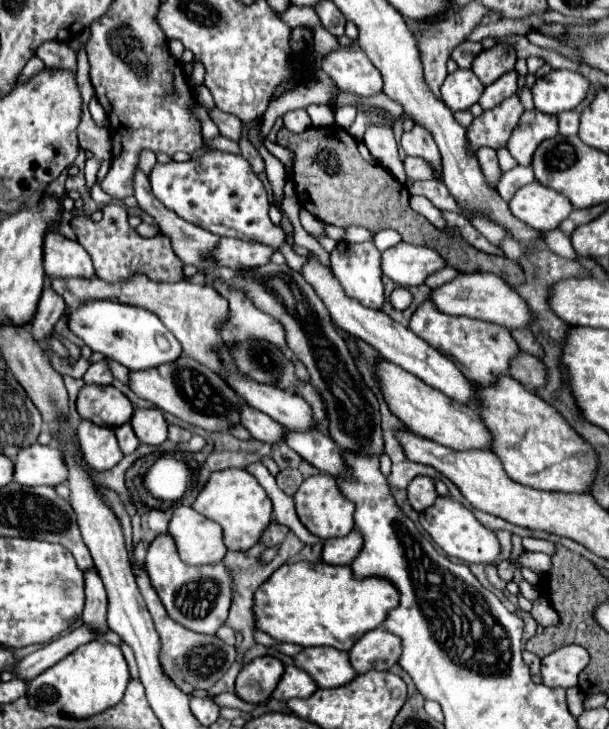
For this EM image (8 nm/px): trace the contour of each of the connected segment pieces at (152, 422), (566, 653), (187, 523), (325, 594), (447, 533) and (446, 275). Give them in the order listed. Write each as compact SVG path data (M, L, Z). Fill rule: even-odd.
M147 408L147 410L135 410L131 416L131 426L135 436L143 444L159 446L167 440L167 422L157 408Z
M563 646L541 660L545 686L577 686L579 672L589 664L589 652L583 646Z
M179 506L173 512L169 534L175 540L181 560L191 566L217 564L227 552L219 524L195 512L191 506Z
M353 530L345 538L329 538L323 546L325 562L293 562L277 568L255 592L255 620L257 626L269 636L281 642L293 642L301 646L333 646L349 650L365 632L383 624L383 616L395 604L399 604L399 592L389 580L367 576L367 580L355 580L349 564L359 556L363 536Z
M437 496L431 508L425 508L419 514L419 522L423 530L435 540L437 546L451 558L459 558L461 562L475 562L475 564L491 564L501 554L501 544L493 530L485 528L471 510L467 510L461 502L449 496Z
M445 267L439 270L439 272L435 272L435 274L431 274L431 276L429 276L427 280L425 280L425 284L430 286L431 288L436 288L448 281L453 280L459 275L459 273L460 272L454 268Z

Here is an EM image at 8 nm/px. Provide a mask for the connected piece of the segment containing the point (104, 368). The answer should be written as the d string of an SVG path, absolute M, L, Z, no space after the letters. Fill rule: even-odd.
M101 360L101 362L91 364L91 368L85 372L83 380L85 380L85 384L101 384L101 386L105 386L105 384L111 384L115 378L111 374L111 368L109 368L107 360Z

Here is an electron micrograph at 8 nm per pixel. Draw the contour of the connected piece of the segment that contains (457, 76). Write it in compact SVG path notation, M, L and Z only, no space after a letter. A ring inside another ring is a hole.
M455 70L449 74L441 86L441 98L451 108L451 112L469 110L483 94L485 86L477 80L471 70Z

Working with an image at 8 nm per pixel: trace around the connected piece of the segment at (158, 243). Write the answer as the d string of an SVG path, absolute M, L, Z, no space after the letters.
M119 202L105 204L101 208L103 218L101 222L93 222L91 218L77 214L71 220L71 228L77 236L77 242L91 254L97 276L101 280L119 282L127 280L135 274L143 274L149 280L155 282L179 282L183 280L183 262L179 262L179 256L175 256L175 250L171 248L171 240L167 236L157 234L153 238L143 238L137 234L135 228L127 222L127 210Z

